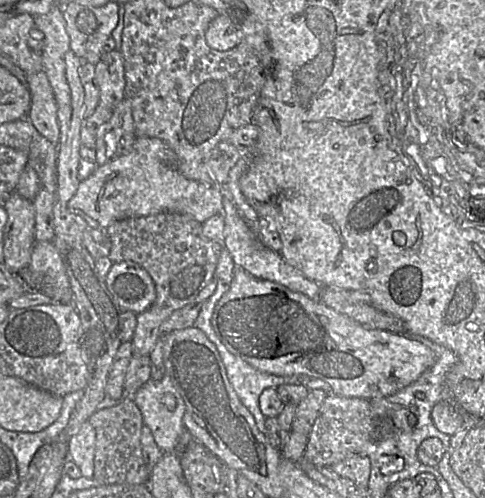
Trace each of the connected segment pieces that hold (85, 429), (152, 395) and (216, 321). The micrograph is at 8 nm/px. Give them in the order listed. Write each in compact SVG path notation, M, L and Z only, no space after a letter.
M88 422L67 440L67 461L73 462L86 478L93 478L95 443L95 430Z
M170 377L149 380L131 398L142 414L144 427L150 430L158 447L164 454L175 453L177 443L185 429L183 423L185 401Z
M236 266L230 288L215 306L211 318L211 325L228 351L251 365L253 368L278 376L303 374L315 377L328 383L333 394L345 397L357 397L371 400L374 398L390 396L416 381L425 370L434 364L436 360L435 353L429 347L419 341L417 337L363 327L348 316L327 307L318 299L312 299L302 293L292 291L282 284L256 278L242 267Z

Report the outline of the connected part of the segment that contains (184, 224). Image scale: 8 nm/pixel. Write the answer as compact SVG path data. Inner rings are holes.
M176 212L128 218L111 223L105 228L111 241L107 256L113 263L132 261L151 276L156 290L154 303L137 314L137 325L131 341L135 354L149 356L163 337L162 323L175 311L193 302L214 277L223 246L206 238L202 224L193 217Z

